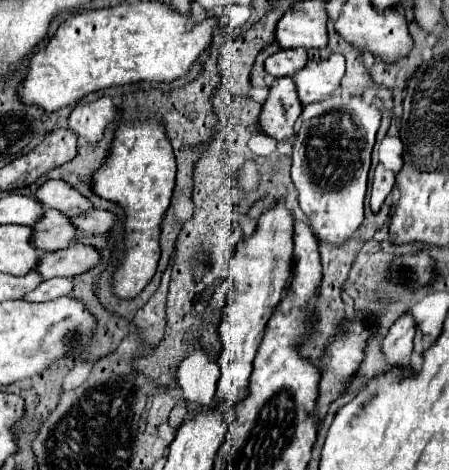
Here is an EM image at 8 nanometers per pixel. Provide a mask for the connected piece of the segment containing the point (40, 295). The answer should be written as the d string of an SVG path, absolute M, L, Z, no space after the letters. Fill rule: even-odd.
M54 277L38 285L32 293L28 293L24 299L28 301L52 301L64 295L72 293L72 277Z

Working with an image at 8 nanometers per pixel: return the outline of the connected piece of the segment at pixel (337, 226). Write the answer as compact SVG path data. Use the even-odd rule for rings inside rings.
M328 97L324 101L306 105L300 115L298 141L294 143L292 153L292 181L298 189L300 209L310 219L316 237L324 243L336 247L344 245L344 241L348 241L364 221L364 197L370 169L370 153L374 147L378 125L380 125L378 107L364 103L362 99L352 99L350 103L344 103L340 97Z

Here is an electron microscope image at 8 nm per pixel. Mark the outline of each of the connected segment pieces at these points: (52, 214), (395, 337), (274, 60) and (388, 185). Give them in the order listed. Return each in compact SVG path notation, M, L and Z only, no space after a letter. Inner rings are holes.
M46 209L42 219L34 225L34 245L46 251L66 249L76 243L78 229L72 219L56 209Z
M404 313L394 321L394 325L390 327L390 331L384 339L384 345L382 345L390 365L400 365L400 367L408 369L414 333L416 333L416 321L410 313Z
M282 49L270 55L264 63L264 69L272 77L292 77L296 71L304 69L308 63L306 49Z
M382 163L376 167L376 173L374 173L374 179L372 179L372 195L370 195L370 205L372 205L374 213L380 209L380 205L384 203L384 199L392 191L394 177L396 177L396 173L386 169Z

